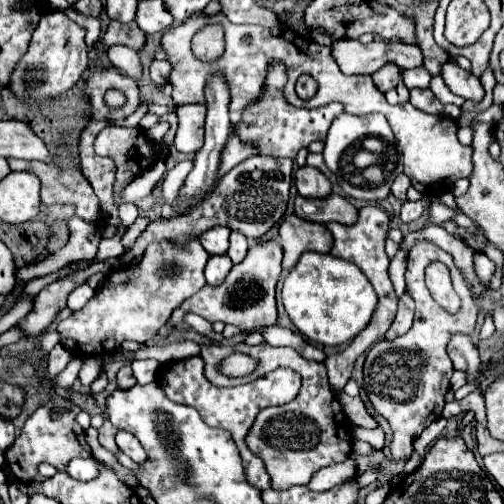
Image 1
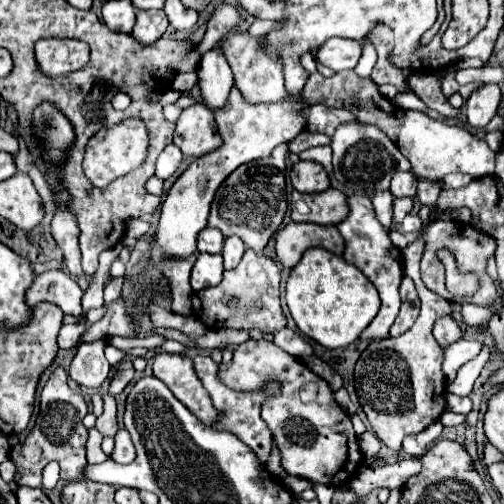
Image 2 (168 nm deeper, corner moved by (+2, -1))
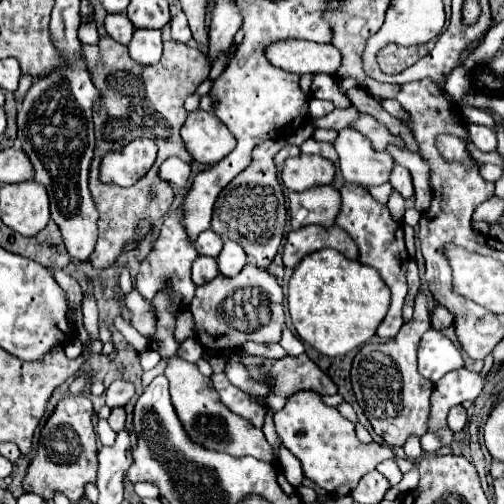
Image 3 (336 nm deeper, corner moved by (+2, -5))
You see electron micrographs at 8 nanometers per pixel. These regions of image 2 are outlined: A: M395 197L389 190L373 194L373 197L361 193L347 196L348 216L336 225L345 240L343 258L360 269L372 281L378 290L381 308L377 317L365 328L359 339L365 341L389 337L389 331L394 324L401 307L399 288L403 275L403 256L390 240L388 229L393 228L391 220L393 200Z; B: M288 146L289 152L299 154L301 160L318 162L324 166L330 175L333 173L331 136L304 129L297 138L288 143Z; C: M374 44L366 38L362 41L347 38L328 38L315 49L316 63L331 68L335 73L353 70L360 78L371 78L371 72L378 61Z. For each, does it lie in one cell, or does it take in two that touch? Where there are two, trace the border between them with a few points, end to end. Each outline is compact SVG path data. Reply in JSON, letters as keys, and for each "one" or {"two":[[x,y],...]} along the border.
{"A":{"two":[[371,197],[370,200],[375,216],[387,229]]},"B":{"two":[[330,145],[307,147],[299,155]]},"C":{"two":[[361,41],[361,53],[353,69]]}}

